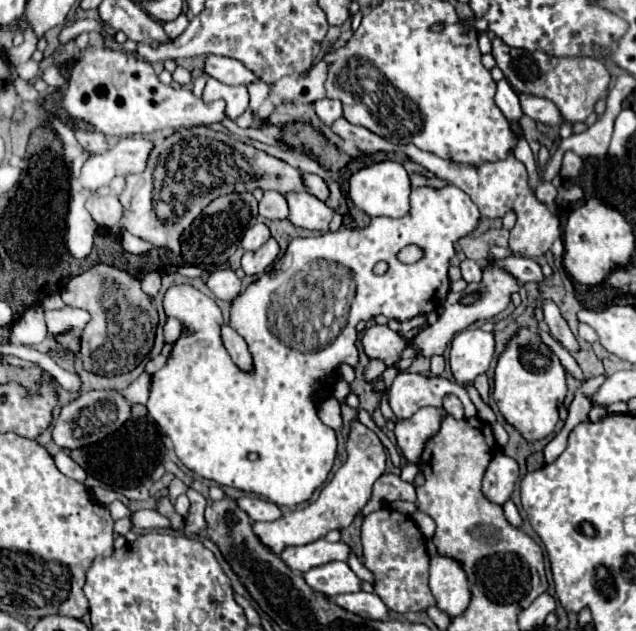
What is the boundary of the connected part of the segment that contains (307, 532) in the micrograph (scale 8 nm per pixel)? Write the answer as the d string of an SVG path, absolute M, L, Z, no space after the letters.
M354 422L350 436L346 440L348 460L342 464L342 468L334 474L334 478L322 488L316 502L308 504L302 510L290 512L274 522L252 522L254 534L260 538L260 542L274 554L280 554L282 548L288 546L302 546L308 542L314 542L318 538L324 538L330 530L342 530L350 526L350 522L356 518L356 514L362 510L362 506L370 498L372 484L384 474L386 470L386 452L380 442L380 438L368 430L364 424Z

